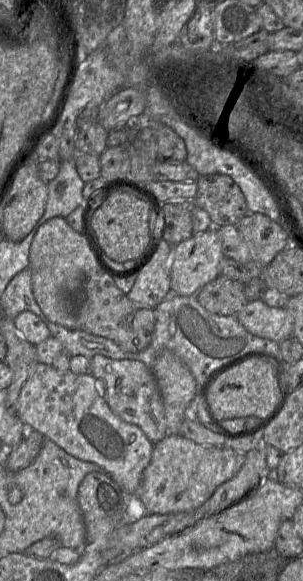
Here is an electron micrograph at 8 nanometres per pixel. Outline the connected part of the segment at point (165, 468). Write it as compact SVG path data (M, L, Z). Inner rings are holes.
M167 434L153 444L151 460L142 473L136 492L146 512L152 514L197 509L211 497L219 485L239 471L245 454L226 446L198 444L181 434Z

